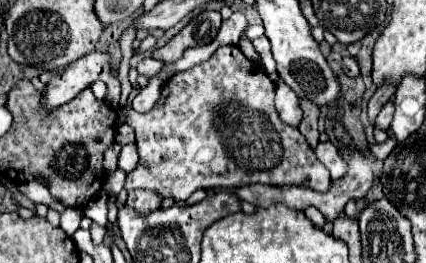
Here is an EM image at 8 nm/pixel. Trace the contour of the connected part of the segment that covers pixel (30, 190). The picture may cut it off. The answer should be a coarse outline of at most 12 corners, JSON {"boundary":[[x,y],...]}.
{"boundary":[[40,180],[16,185],[34,203],[64,211],[65,206],[54,201]]}

